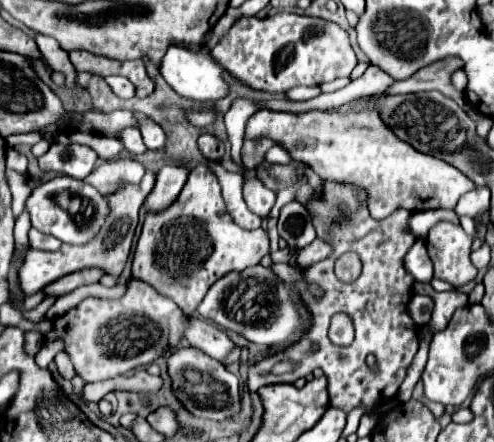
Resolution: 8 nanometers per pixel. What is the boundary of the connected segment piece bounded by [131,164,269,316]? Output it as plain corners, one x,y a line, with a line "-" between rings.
199,164
191,170
187,184
183,186
181,194
177,200
167,206
161,212
147,212
145,222
141,228
141,236
135,248
133,264
131,264
131,274
133,278
139,278
147,284
151,284
161,296
171,298
187,316
195,314
199,302
203,300
205,292
225,274
229,272
243,272
249,266
259,264
259,260
269,254
269,236
263,228
257,230
243,230
233,222
229,216
225,202
221,198
221,186
213,172
205,166

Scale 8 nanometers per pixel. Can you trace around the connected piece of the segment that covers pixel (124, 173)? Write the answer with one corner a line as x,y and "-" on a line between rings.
131,158
107,160
85,178
85,184
97,188
101,194
109,194
117,190
119,182
137,184
137,180
141,180
143,174
145,174
145,168
137,160
131,160

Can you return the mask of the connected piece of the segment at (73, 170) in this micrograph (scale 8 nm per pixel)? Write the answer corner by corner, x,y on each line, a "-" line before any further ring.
53,142
49,152
39,158
39,168
43,172
59,172
77,180
83,180
97,162
95,150
81,144
57,144

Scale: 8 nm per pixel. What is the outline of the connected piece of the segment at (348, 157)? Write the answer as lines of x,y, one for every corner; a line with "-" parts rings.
381,94
367,96
365,98
367,106
363,106
357,112
345,112
345,114
343,112
327,112
327,110
275,112
275,110
261,108
249,118
247,128
245,128
245,138
269,138
269,140
277,142
279,146
283,146
293,160
305,162
319,178
333,180
333,182
345,182
345,184
357,184
357,186
365,188
369,192
369,212
377,220
389,216
395,208
409,208
411,212
415,212
415,198
421,200
419,210
435,210
435,208
453,210
457,200
465,192
473,190
475,184
471,180
465,180
465,174
461,174
451,164
447,164
435,156
417,152
407,142
397,138
381,118
379,106
375,104
379,98
381,98

